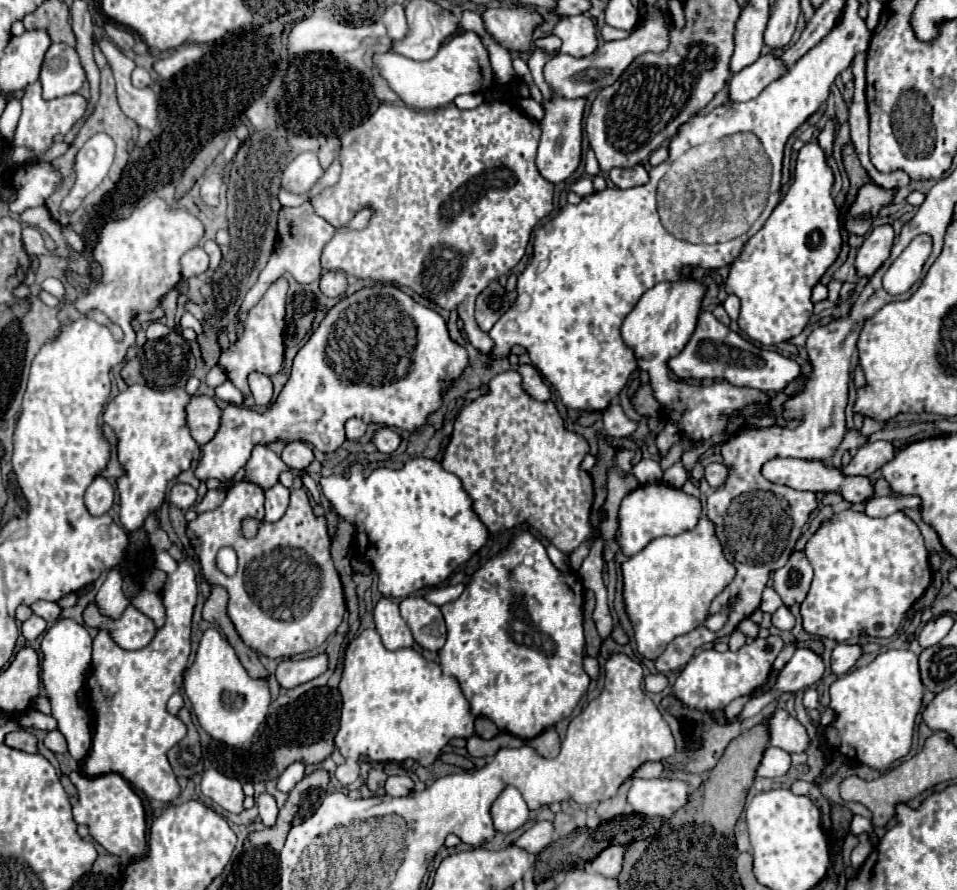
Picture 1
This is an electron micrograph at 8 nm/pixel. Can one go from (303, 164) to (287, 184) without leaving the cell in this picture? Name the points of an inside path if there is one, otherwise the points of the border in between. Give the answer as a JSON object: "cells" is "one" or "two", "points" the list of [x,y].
{"cells":"one","points":[[293,173]]}

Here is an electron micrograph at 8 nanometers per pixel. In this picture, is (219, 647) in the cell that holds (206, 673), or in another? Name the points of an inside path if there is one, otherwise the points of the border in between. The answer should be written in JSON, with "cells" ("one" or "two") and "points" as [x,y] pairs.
{"cells":"one","points":[[214,659]]}

